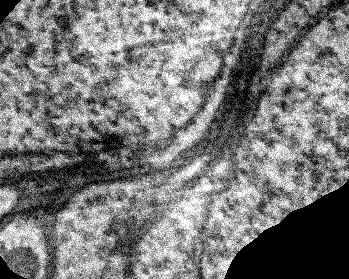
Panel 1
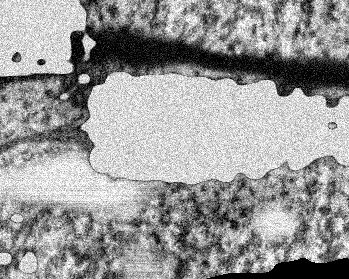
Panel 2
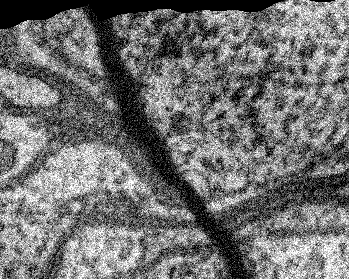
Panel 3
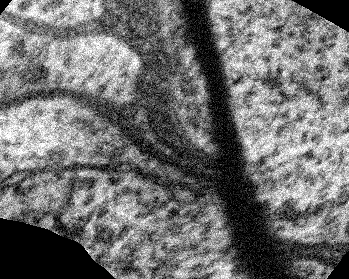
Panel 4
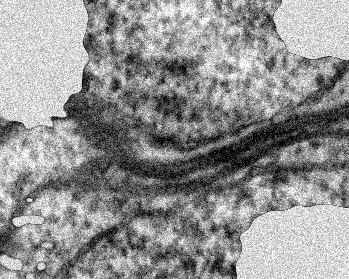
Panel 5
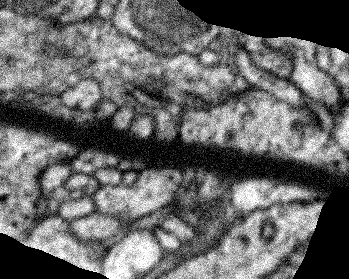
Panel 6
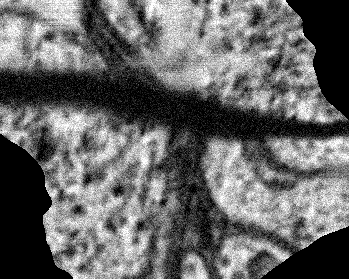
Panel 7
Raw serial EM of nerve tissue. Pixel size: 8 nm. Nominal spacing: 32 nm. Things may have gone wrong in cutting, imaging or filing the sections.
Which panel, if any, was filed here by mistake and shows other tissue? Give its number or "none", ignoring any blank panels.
6

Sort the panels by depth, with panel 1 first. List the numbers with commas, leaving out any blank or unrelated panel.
1, 3, 7, 5, 2, 4

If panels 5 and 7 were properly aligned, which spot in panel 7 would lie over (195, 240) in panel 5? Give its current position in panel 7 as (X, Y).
(249, 73)

